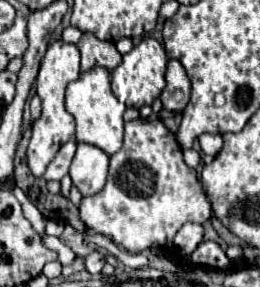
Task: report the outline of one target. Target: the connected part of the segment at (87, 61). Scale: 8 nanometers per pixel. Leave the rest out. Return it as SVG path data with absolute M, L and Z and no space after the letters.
M85 32L77 44L81 52L81 72L93 70L95 66L103 66L109 72L121 64L121 54L117 52L113 42L103 42L97 36Z

